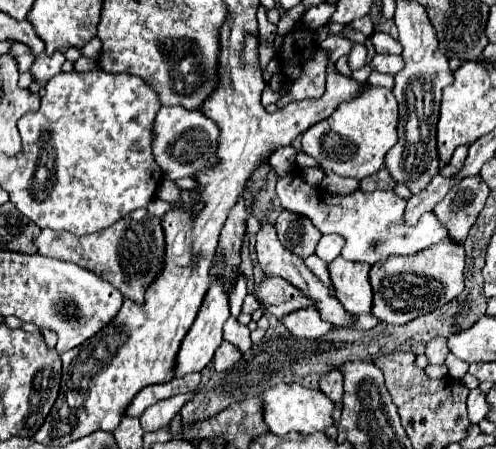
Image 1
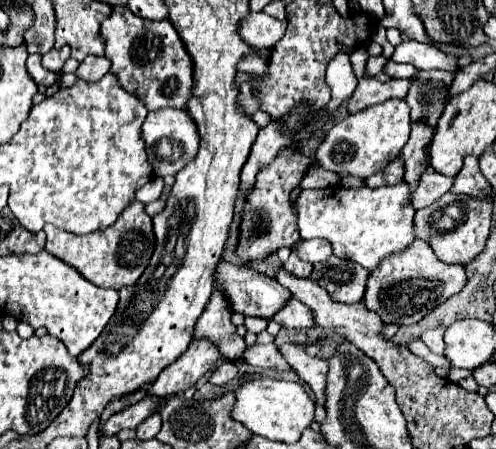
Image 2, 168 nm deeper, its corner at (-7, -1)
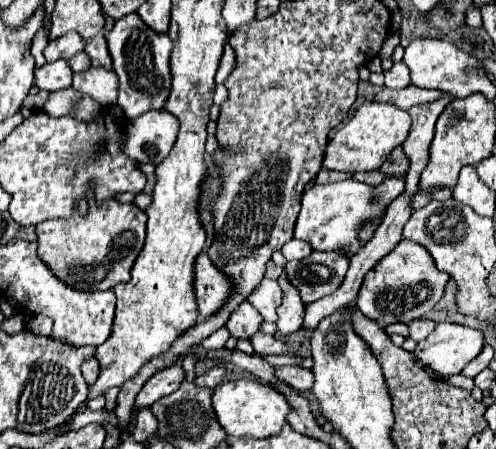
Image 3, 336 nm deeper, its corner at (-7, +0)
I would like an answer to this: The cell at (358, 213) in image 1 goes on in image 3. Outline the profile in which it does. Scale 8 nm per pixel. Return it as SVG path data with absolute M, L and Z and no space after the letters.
M352 178L336 184L326 184L326 186L314 184L302 196L302 210L296 220L294 238L310 242L314 250L338 252L346 258L352 258L362 248L360 232L366 228L366 224L374 220L382 220L388 204L403 193L404 188L404 178L386 178L377 186L362 184Z

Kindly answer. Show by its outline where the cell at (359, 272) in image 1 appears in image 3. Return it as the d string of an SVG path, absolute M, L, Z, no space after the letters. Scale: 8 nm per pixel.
M312 252L304 260L288 262L284 270L288 272L290 282L298 286L302 300L310 304L336 292L344 282L348 266L348 258L340 254L334 256L334 252Z

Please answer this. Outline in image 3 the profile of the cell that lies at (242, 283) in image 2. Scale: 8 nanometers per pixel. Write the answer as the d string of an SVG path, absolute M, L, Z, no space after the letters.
M206 252L196 258L196 278L194 290L198 298L198 312L202 318L210 318L224 306L228 294L232 294L232 282L228 282L228 274L220 274Z

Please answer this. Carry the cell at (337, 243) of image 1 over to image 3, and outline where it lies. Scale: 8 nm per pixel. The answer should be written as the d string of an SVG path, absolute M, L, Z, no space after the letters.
M290 240L282 246L282 254L286 256L286 260L300 260L300 258L308 258L308 254L312 254L312 246L308 246L308 242L300 242L300 240Z

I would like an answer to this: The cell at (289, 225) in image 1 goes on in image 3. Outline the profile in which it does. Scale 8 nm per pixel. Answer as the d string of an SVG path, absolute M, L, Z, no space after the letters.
M282 272L280 278L280 288L284 290L284 302L278 308L278 332L280 334L292 334L298 330L304 322L304 302L300 302L300 294L296 294L296 288L290 286L288 276Z

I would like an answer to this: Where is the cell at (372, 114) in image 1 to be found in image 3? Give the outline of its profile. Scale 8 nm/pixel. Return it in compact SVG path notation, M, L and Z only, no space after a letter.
M364 102L356 110L352 120L342 124L336 130L334 138L328 142L322 166L326 170L342 170L342 172L378 170L382 162L388 158L388 154L406 140L410 126L412 126L410 114L400 110L398 106L388 106L380 102Z

